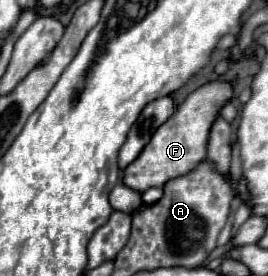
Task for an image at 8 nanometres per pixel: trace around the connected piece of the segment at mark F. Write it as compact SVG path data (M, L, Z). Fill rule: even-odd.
M211 81L195 89L187 95L187 99L179 105L179 109L169 117L157 133L151 137L145 151L123 171L123 183L135 191L145 191L151 187L163 187L167 181L187 175L199 163L207 159L207 139L209 129L219 117L219 111L233 97L231 81Z

